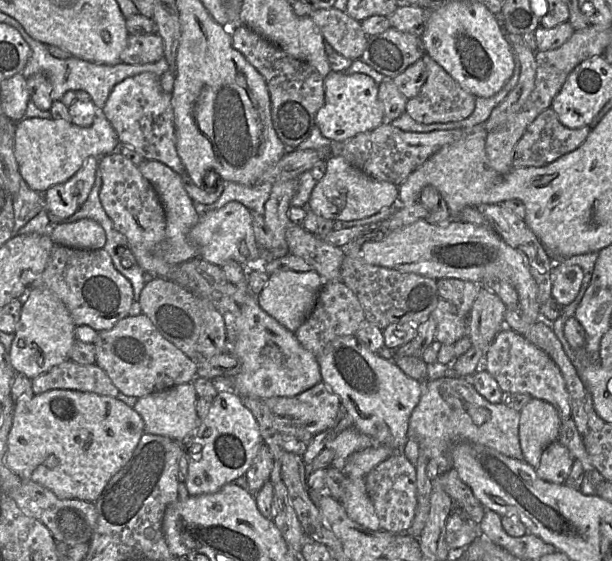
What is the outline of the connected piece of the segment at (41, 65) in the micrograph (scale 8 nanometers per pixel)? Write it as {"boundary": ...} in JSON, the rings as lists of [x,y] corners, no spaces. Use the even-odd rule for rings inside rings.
{"boundary":[[[19,30],[19,32],[31,49],[30,57],[21,73],[26,79],[35,73],[46,75],[52,85],[51,98],[53,101],[60,101],[67,91],[76,92],[78,90],[84,90],[90,95],[91,101],[94,103],[97,110],[102,110],[113,87],[126,78],[145,72],[161,76],[169,70],[169,64],[165,57],[162,57],[154,63],[138,65],[124,64],[121,62],[115,65],[92,63],[73,56],[68,59],[58,59],[50,54],[48,45],[33,39],[24,30]]]}

